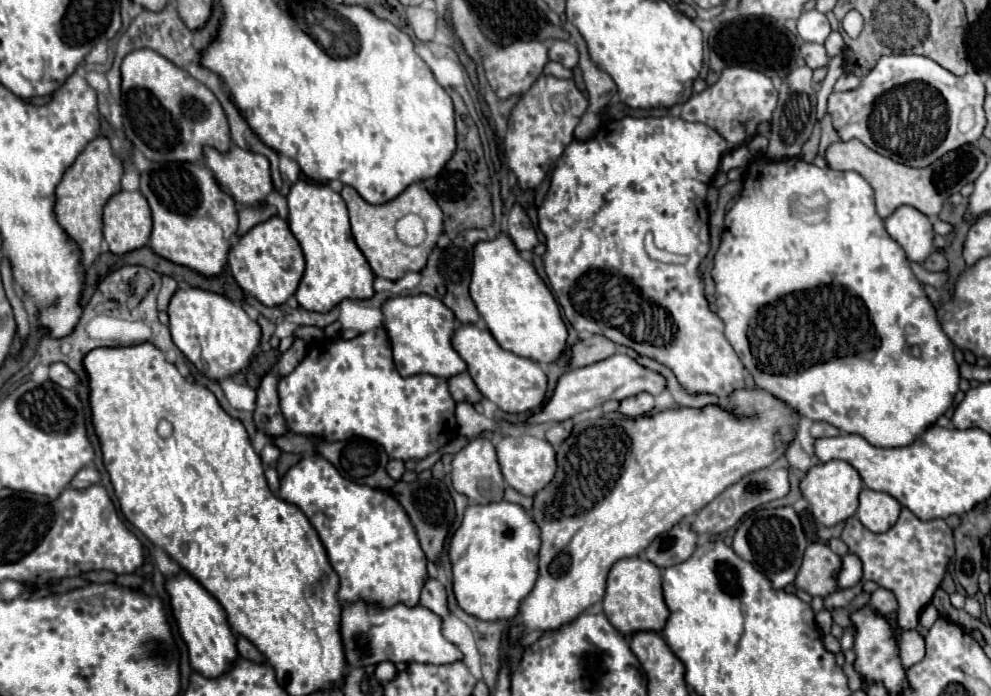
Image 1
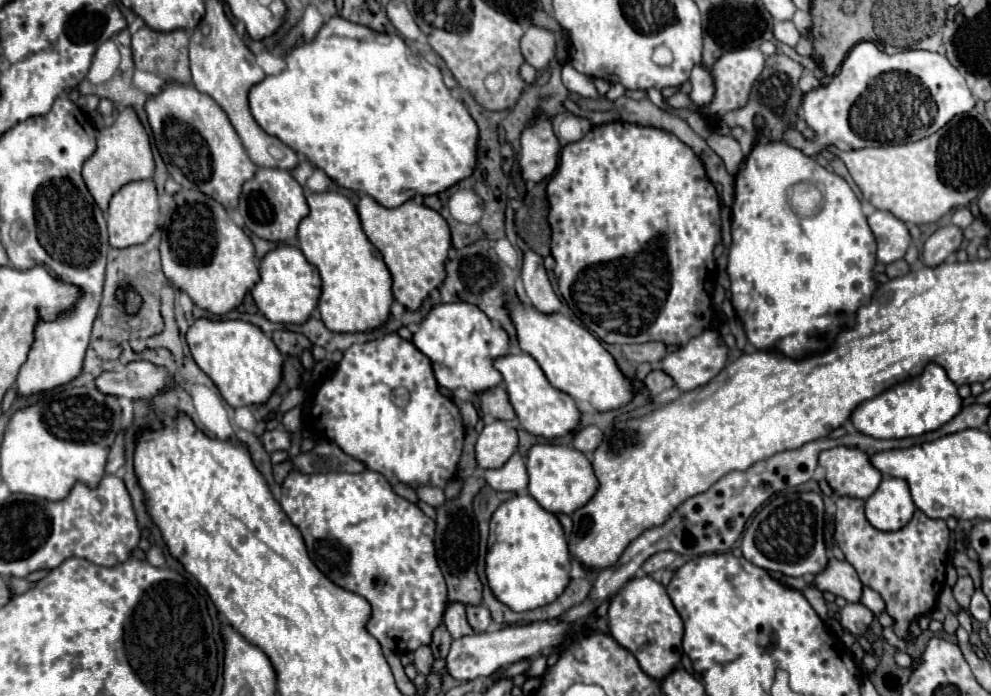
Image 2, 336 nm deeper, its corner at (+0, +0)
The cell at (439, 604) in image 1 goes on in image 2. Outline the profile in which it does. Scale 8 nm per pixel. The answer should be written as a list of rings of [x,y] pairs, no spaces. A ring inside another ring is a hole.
[[[466,605],[466,617],[468,617],[468,623],[472,625],[472,629],[476,633],[486,631],[492,623],[490,611],[484,605]]]

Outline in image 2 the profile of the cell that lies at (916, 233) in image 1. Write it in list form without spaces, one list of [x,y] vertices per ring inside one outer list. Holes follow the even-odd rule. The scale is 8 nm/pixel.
[[[874,211],[872,215],[868,215],[868,225],[878,243],[880,263],[892,263],[906,255],[912,237],[904,221],[890,215],[888,211]]]

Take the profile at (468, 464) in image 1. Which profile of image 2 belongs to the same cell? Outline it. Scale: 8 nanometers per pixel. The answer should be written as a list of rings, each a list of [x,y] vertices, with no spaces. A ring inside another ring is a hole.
[[[488,421],[476,441],[476,461],[482,469],[500,469],[516,451],[518,435],[504,421]]]

